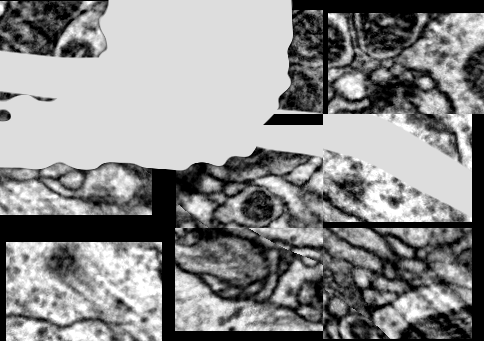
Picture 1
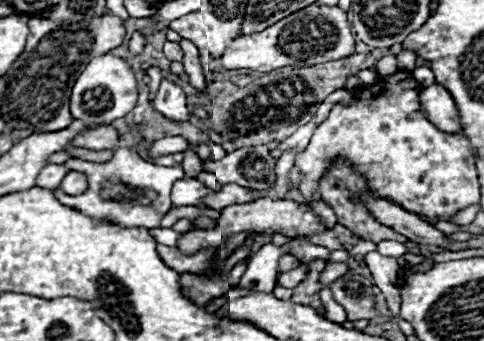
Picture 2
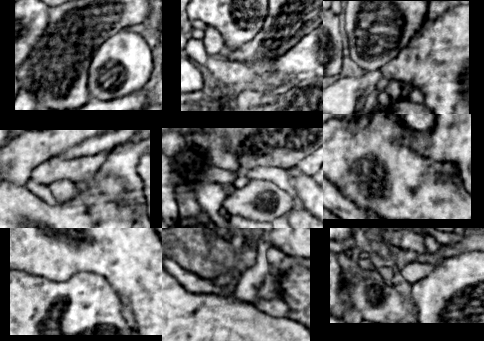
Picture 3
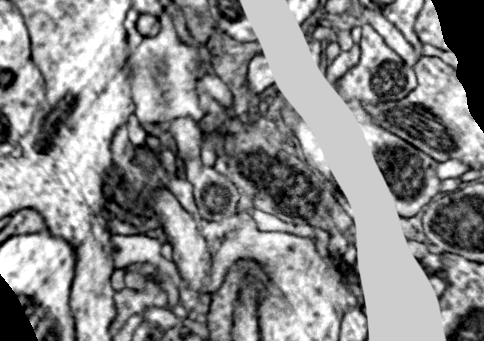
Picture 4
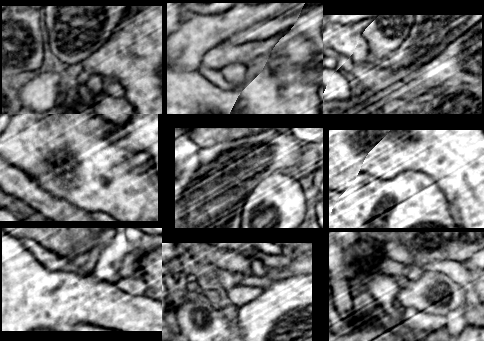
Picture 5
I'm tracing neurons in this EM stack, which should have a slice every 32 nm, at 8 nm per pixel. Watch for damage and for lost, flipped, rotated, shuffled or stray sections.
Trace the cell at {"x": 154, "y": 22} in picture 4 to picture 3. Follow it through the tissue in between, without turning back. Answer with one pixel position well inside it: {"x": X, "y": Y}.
{"x": 64, "y": 190}

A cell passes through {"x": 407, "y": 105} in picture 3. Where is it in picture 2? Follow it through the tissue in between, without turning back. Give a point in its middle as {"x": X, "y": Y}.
{"x": 437, "y": 105}

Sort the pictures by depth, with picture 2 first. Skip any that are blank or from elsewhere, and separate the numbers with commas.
2, 4, 1, 5, 3

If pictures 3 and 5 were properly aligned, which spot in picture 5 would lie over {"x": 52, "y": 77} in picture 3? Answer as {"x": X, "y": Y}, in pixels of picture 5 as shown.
{"x": 206, "y": 219}

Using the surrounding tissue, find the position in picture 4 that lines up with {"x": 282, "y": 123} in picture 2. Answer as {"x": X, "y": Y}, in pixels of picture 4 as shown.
{"x": 269, "y": 199}

